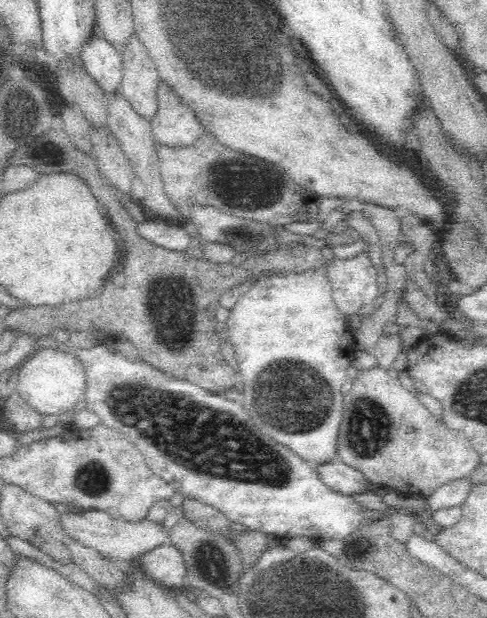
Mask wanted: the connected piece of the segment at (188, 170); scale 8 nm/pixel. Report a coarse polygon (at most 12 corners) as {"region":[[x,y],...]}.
{"region":[[208,133],[162,146],[164,196],[272,228],[315,221],[315,192]]}

